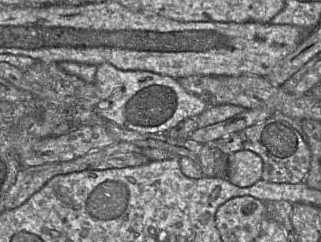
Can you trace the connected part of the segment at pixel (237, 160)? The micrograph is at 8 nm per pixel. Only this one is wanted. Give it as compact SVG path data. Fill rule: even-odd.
M242 149L227 156L227 179L238 187L249 187L261 180L262 158L256 153Z

